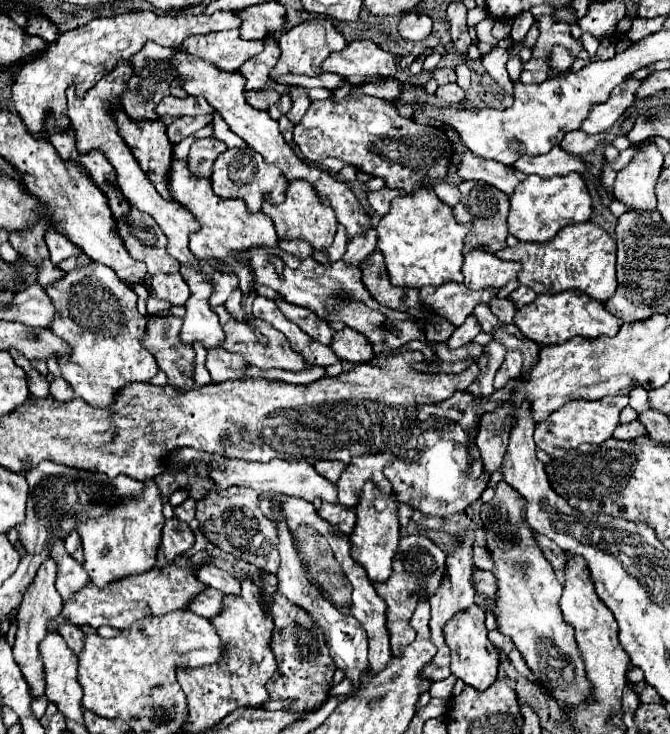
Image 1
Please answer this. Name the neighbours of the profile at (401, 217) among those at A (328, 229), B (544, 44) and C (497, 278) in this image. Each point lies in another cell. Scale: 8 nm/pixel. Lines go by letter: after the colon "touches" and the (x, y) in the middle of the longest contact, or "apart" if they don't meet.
A: apart
B: apart
C: touches (461, 269)

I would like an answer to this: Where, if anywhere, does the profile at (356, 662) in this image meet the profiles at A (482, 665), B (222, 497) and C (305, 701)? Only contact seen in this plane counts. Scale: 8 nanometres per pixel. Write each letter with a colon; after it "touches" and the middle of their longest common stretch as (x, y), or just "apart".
A: apart
B: touches (277, 545)
C: touches (314, 621)

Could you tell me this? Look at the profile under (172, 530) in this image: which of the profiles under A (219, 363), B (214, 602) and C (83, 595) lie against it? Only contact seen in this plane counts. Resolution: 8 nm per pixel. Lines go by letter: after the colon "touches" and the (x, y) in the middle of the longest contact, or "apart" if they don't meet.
A: apart
B: apart
C: touches (169, 563)

